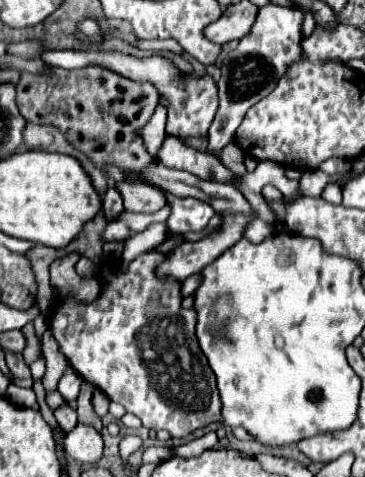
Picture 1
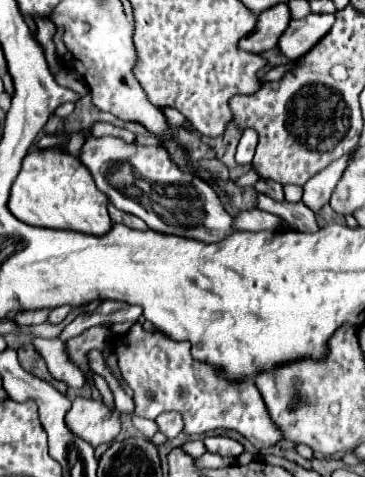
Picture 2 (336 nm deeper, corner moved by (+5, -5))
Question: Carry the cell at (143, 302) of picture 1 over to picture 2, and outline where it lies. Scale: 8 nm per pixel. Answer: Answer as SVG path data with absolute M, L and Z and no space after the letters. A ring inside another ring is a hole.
M136 322L124 336L112 342L112 348L118 358L122 380L134 390L136 416L154 420L158 414L174 410L182 414L182 432L188 436L226 428L240 432L258 450L282 440L280 430L268 418L264 400L254 382L246 380L246 384L230 384L228 380L218 380L218 376L214 376L206 364L192 358L190 344L172 340L162 332L150 334ZM146 392L152 392L154 398L148 400Z

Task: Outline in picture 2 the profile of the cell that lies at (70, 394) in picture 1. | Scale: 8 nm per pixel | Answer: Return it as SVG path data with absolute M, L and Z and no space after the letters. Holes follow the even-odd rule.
M34 338L32 344L38 350L38 354L46 360L48 370L56 380L62 380L68 388L82 388L86 384L86 374L66 356L62 340Z

